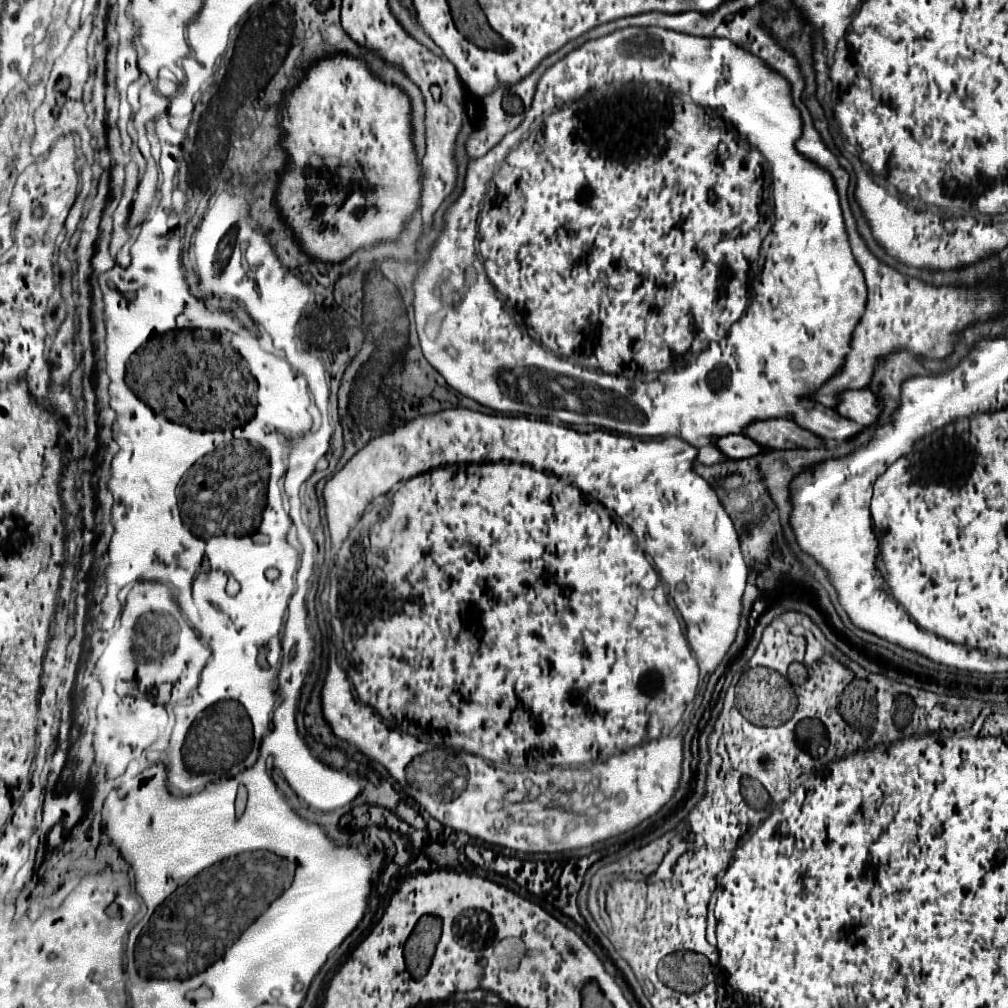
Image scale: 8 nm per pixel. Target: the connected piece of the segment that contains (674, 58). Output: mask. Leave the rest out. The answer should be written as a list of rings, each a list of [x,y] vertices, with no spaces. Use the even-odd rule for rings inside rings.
[[[625,27],[625,29],[619,29],[619,31],[613,31],[613,33],[609,33],[609,35],[605,35],[605,37],[601,37],[601,39],[593,39],[593,41],[587,41],[587,43],[583,43],[581,47],[577,47],[577,49],[573,49],[569,55],[565,55],[563,59],[559,59],[555,65],[551,65],[545,73],[543,73],[543,77],[539,79],[539,83],[537,83],[537,91],[535,91],[535,97],[533,97],[533,103],[531,103],[531,109],[525,113],[525,119],[521,121],[521,125],[517,127],[517,129],[513,129],[511,133],[507,133],[489,153],[485,153],[483,157],[479,157],[479,159],[471,159],[469,161],[469,165],[467,165],[467,175],[465,175],[465,185],[463,185],[463,191],[461,191],[461,195],[459,195],[459,199],[455,201],[455,203],[451,203],[449,205],[449,209],[445,211],[445,215],[443,215],[443,231],[441,231],[441,235],[437,237],[437,241],[433,243],[433,247],[431,247],[431,251],[429,251],[429,255],[427,255],[427,259],[425,259],[425,263],[423,263],[423,267],[419,267],[417,269],[417,273],[415,273],[415,279],[413,279],[413,293],[415,293],[415,299],[413,299],[413,309],[415,309],[415,321],[417,321],[417,333],[419,333],[419,341],[421,341],[421,347],[423,347],[423,355],[425,355],[425,359],[431,363],[431,367],[433,369],[437,369],[441,375],[443,375],[443,379],[447,381],[447,385],[451,385],[453,389],[457,389],[459,393],[463,393],[463,395],[467,395],[467,397],[471,397],[471,399],[475,399],[477,403],[481,403],[481,405],[485,405],[485,407],[489,407],[489,409],[493,409],[493,411],[499,411],[499,413],[509,413],[509,415],[525,415],[525,417],[529,417],[529,419],[549,419],[549,421],[561,421],[561,423],[567,423],[567,425],[593,425],[593,427],[599,427],[599,429],[607,429],[607,431],[615,431],[615,433],[623,433],[623,435],[633,435],[633,437],[679,437],[679,439],[683,439],[683,441],[687,441],[691,447],[695,447],[695,449],[701,449],[701,447],[717,447],[717,439],[721,439],[721,437],[725,437],[725,435],[739,435],[739,433],[743,433],[751,423],[757,423],[757,421],[767,421],[767,419],[789,419],[791,421],[791,417],[795,417],[795,405],[793,405],[793,401],[795,401],[795,397],[797,399],[811,399],[811,395],[817,391],[817,389],[821,389],[821,385],[825,385],[831,377],[835,377],[837,373],[839,373],[839,369],[843,369],[843,365],[845,365],[845,359],[847,359],[847,355],[849,355],[849,351],[851,351],[851,341],[853,341],[853,333],[855,333],[855,329],[857,329],[857,325],[859,325],[859,321],[861,321],[861,317],[863,317],[863,313],[865,313],[865,305],[867,305],[867,285],[865,285],[865,279],[863,279],[863,271],[861,271],[861,267],[857,265],[857,261],[855,261],[855,257],[853,257],[853,253],[851,253],[851,245],[849,245],[849,237],[847,237],[847,231],[845,231],[845,221],[843,221],[843,211],[841,211],[841,205],[839,205],[839,193],[837,193],[837,185],[835,185],[835,179],[833,179],[833,175],[831,173],[827,173],[827,169],[823,169],[823,167],[819,167],[817,163],[813,163],[809,157],[803,157],[803,153],[799,153],[797,151],[797,147],[795,147],[795,143],[799,141],[799,137],[803,135],[803,119],[801,119],[801,113],[799,113],[799,109],[795,107],[795,103],[793,103],[793,97],[791,97],[791,83],[785,79],[785,77],[781,77],[781,73],[779,71],[775,71],[775,69],[771,69],[763,59],[759,59],[759,57],[755,57],[755,55],[751,55],[751,53],[747,53],[743,47],[739,47],[739,45],[733,45],[731,41],[723,41],[723,39],[719,39],[719,37],[695,37],[695,35],[687,35],[687,33],[679,33],[679,31],[671,31],[671,29],[661,29],[661,27]],[[727,121],[729,123],[733,123],[733,127],[743,135],[743,137],[747,137],[747,141],[755,147],[751,147],[751,145],[747,145],[747,141],[743,141],[741,137],[739,137],[739,133],[731,127],[731,125],[727,125]],[[645,147],[657,147],[657,151],[645,151]],[[771,173],[773,173],[773,197],[775,197],[775,215],[777,215],[777,221],[775,221],[775,225],[773,225],[773,233],[769,233],[769,221],[767,221],[767,217],[769,217],[769,211],[773,209],[771,207]],[[479,237],[479,245],[477,245],[477,251],[481,253],[481,257],[483,257],[483,263],[481,263],[481,257],[477,255],[477,251],[475,251],[475,239]],[[761,245],[763,245],[763,257],[765,257],[765,267],[763,267],[763,275],[761,275],[761,285],[757,287],[757,293],[755,293],[755,301],[749,305],[749,271],[751,271],[751,263],[753,261],[757,261],[757,257],[759,257],[759,251],[761,251]],[[677,357],[681,359],[681,365],[685,365],[683,369],[679,369],[679,371],[671,371],[671,369],[677,369],[675,367],[675,361],[677,361]]]

